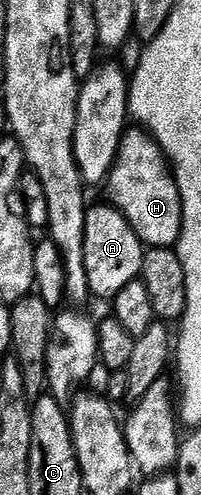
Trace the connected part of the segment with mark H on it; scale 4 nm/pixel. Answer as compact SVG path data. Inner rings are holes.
M144 129L136 130L126 130L121 136L121 145L107 178L108 202L121 211L123 217L127 217L131 229L135 229L142 244L176 248L183 217L177 178L173 176L165 152L157 144L157 140Z

